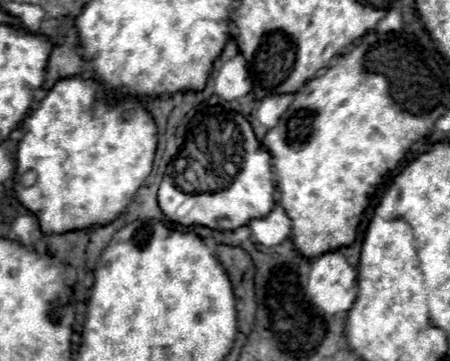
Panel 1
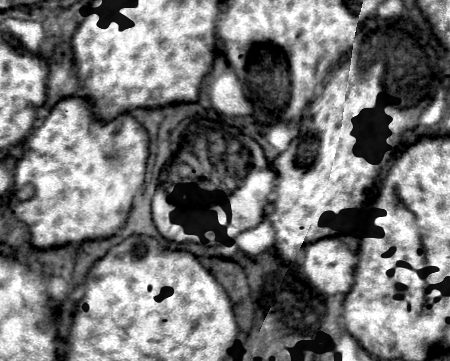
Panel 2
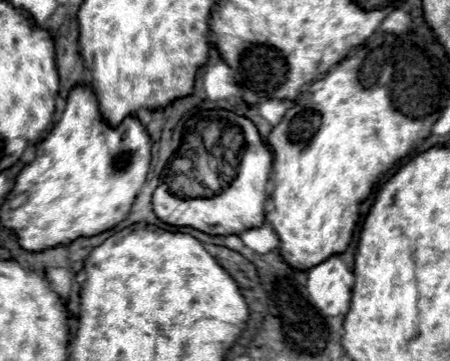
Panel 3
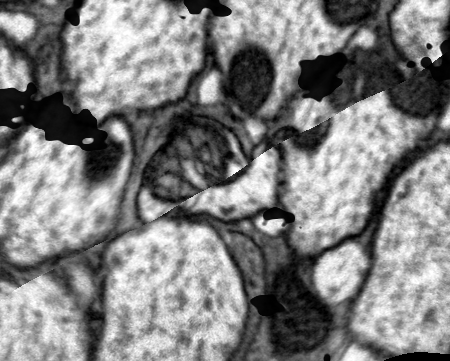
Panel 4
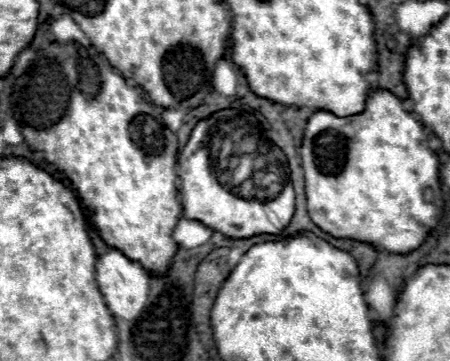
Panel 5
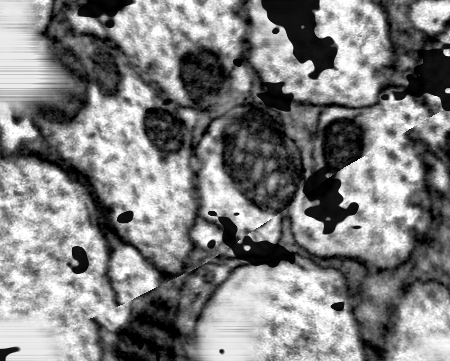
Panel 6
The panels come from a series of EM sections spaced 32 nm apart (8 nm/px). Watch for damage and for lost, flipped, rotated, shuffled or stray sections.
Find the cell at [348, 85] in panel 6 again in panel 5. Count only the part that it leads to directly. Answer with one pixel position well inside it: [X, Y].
[304, 43]

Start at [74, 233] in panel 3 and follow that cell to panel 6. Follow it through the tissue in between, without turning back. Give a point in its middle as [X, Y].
[356, 186]

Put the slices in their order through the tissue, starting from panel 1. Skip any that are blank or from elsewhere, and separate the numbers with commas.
1, 2, 3, 4, 5, 6

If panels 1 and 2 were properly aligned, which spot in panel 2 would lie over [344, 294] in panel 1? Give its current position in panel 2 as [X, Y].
[344, 276]

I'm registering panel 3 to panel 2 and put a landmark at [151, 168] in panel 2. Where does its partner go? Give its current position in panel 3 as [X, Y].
[154, 167]

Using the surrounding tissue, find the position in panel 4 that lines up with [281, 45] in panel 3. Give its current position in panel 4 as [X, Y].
[269, 46]

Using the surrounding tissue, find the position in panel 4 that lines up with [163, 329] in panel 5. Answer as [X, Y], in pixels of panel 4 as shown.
[294, 319]

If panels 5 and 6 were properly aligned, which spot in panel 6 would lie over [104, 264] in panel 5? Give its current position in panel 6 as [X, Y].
[118, 259]

